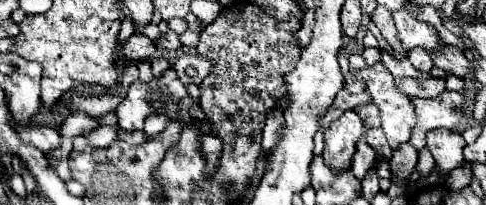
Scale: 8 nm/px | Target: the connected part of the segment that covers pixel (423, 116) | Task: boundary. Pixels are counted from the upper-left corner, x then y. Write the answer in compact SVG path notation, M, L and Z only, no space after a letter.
M444 90L438 98L422 100L414 98L410 100L414 104L414 114L418 122L414 124L410 144L416 150L422 150L426 146L426 132L434 128L456 128L464 116L466 116L466 102L460 92L448 92Z

